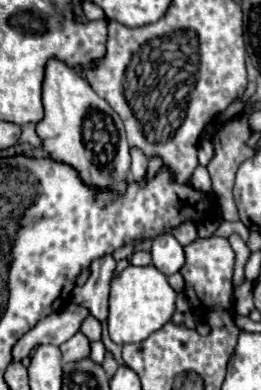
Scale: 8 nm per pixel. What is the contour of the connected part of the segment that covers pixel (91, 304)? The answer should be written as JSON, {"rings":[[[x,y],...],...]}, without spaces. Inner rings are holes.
{"rings":[[[104,255],[90,263],[90,277],[82,287],[72,289],[72,303],[90,311],[98,321],[108,319],[108,287],[116,269],[116,259]]]}

